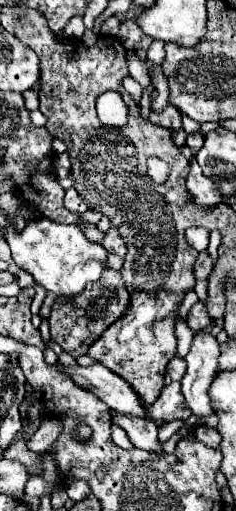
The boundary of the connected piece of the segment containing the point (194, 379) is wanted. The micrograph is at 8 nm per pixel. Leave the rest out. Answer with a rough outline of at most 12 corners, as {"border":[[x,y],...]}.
{"border":[[195,333],[181,379],[195,417],[213,413],[217,375],[217,339]]}

